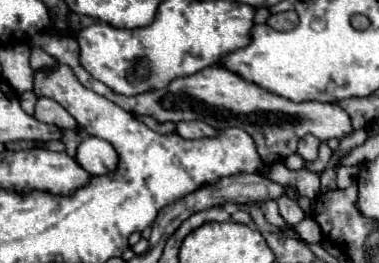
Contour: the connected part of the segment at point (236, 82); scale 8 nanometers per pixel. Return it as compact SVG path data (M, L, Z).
M39 32L29 40L29 46L41 46L47 54L51 54L55 60L67 64L73 68L75 76L81 80L81 84L85 88L95 90L97 94L113 100L115 104L119 104L121 108L125 108L127 112L135 114L135 116L153 116L161 122L171 120L171 122L191 122L191 120L201 120L207 122L219 130L223 128L231 128L237 126L241 130L245 130L255 146L257 152L261 156L261 160L265 164L271 164L273 160L285 160L287 156L297 152L297 142L311 134L319 140L329 140L329 138L337 138L343 140L349 134L353 134L353 126L351 126L351 116L339 106L339 104L327 104L327 102L291 102L283 96L277 96L245 78L241 78L239 74L227 70L227 68L219 68L219 66L211 66L207 70L201 70L199 74L193 74L191 78L179 78L175 82L171 82L171 86L167 86L167 90L155 90L151 94L141 94L141 96L119 96L113 94L103 82L91 78L83 66L79 66L79 44L73 36L53 36L49 32Z

